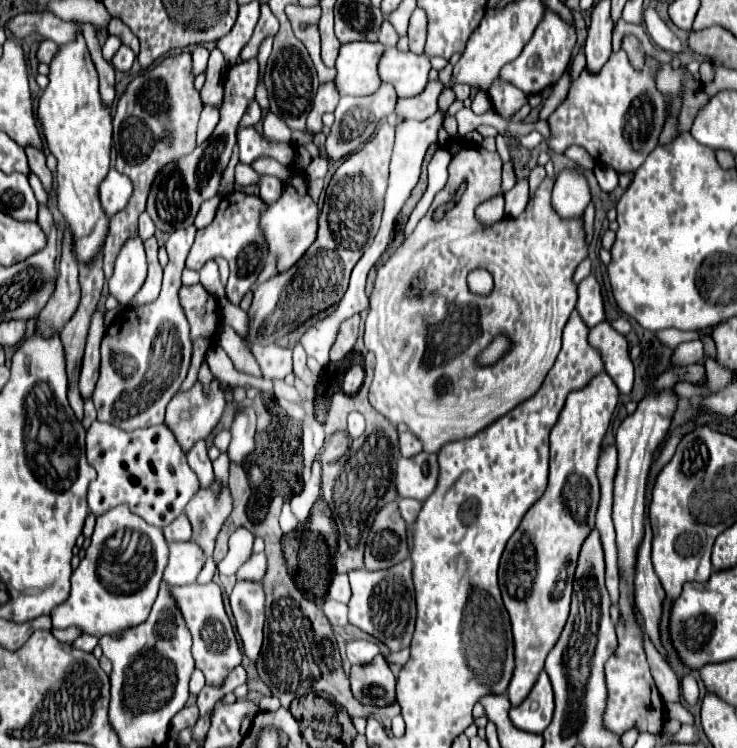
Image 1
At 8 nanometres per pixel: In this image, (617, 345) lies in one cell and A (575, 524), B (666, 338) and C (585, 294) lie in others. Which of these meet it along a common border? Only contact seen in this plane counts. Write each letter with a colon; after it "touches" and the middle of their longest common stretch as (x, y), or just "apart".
A: touches (613, 380)
B: apart
C: touches (596, 324)

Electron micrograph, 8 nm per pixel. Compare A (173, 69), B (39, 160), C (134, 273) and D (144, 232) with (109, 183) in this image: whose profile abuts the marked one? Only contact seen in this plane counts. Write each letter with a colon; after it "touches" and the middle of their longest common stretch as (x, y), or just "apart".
A: touches (130, 191)
B: apart
C: apart
D: apart

